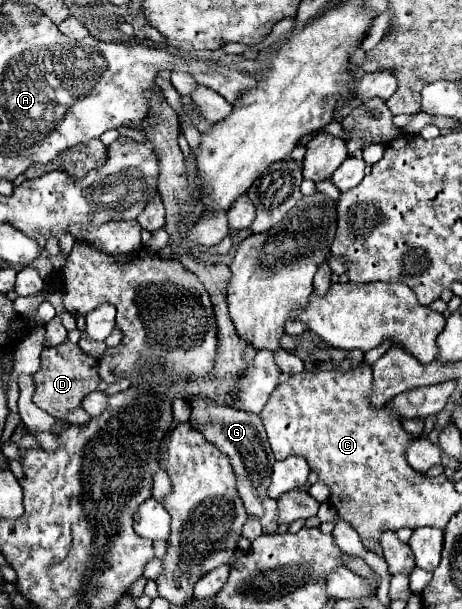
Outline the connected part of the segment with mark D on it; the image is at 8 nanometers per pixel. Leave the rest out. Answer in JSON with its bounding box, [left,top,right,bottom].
[32,342,100,420]

